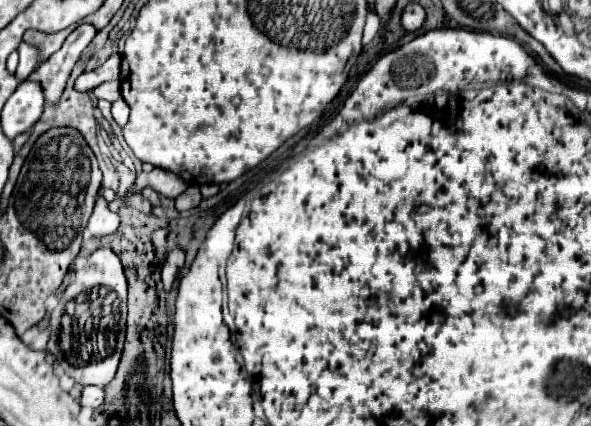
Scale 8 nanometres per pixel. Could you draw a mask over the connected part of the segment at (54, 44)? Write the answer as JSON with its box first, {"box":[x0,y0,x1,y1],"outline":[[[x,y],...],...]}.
{"box":[24,25,76,67],"outline":[[[70,25],[68,29],[58,31],[58,33],[50,33],[50,35],[38,33],[38,31],[26,31],[26,33],[24,33],[24,43],[36,47],[38,53],[40,53],[40,61],[38,61],[36,67],[40,67],[44,61],[48,61],[48,57],[50,57],[54,51],[60,49],[62,43],[64,43],[64,39],[66,39],[74,29],[76,29],[76,27]]]}

